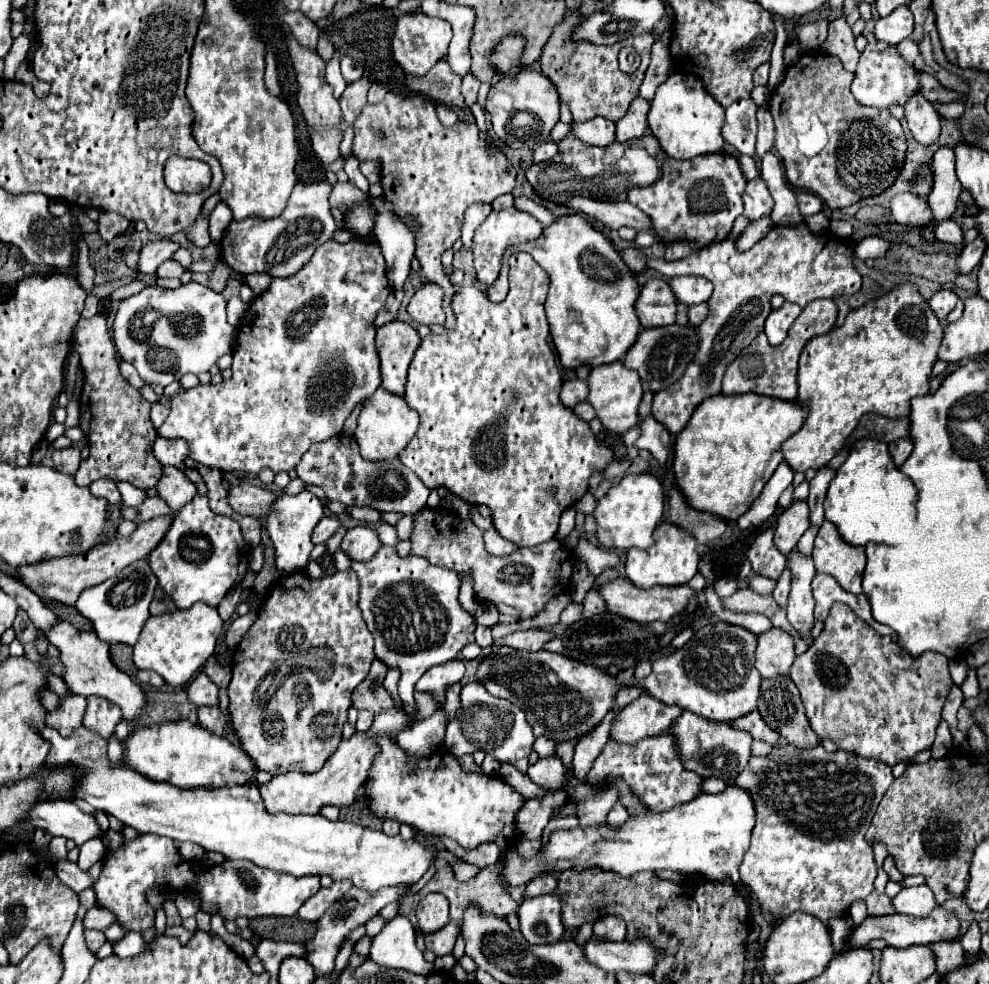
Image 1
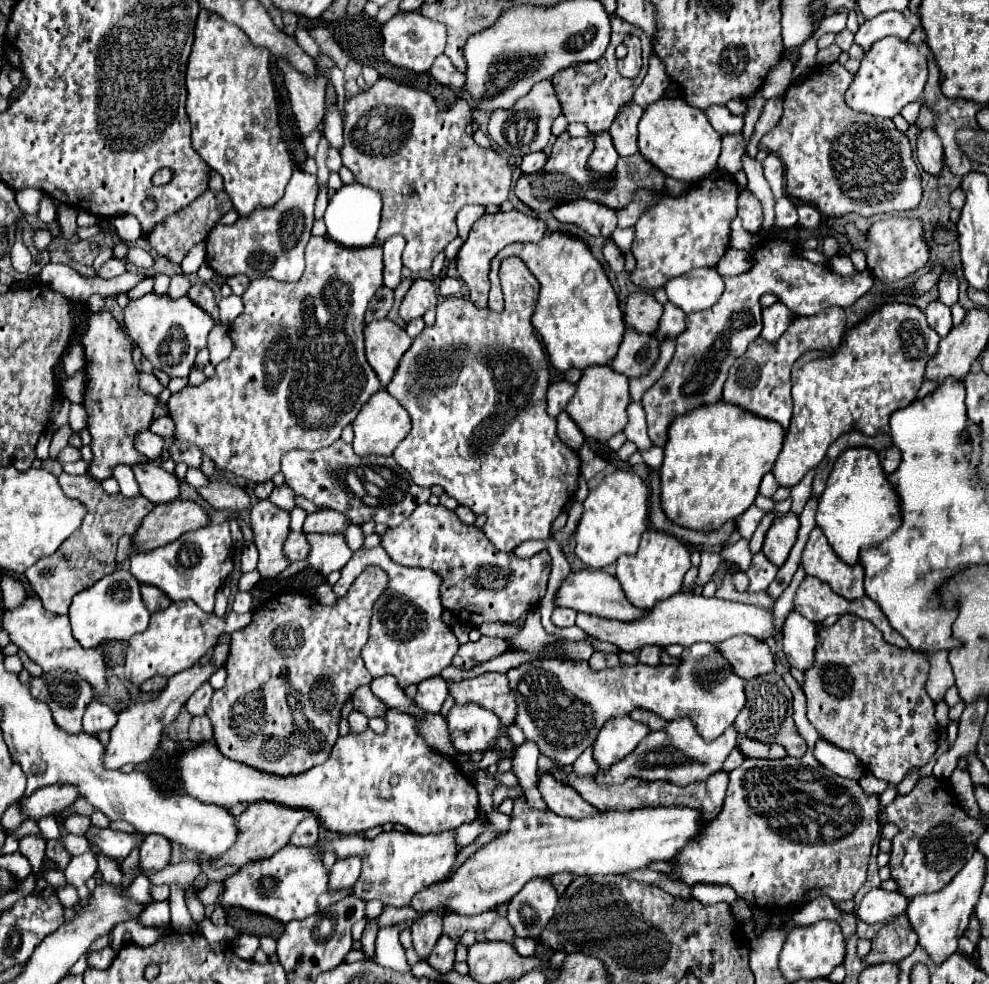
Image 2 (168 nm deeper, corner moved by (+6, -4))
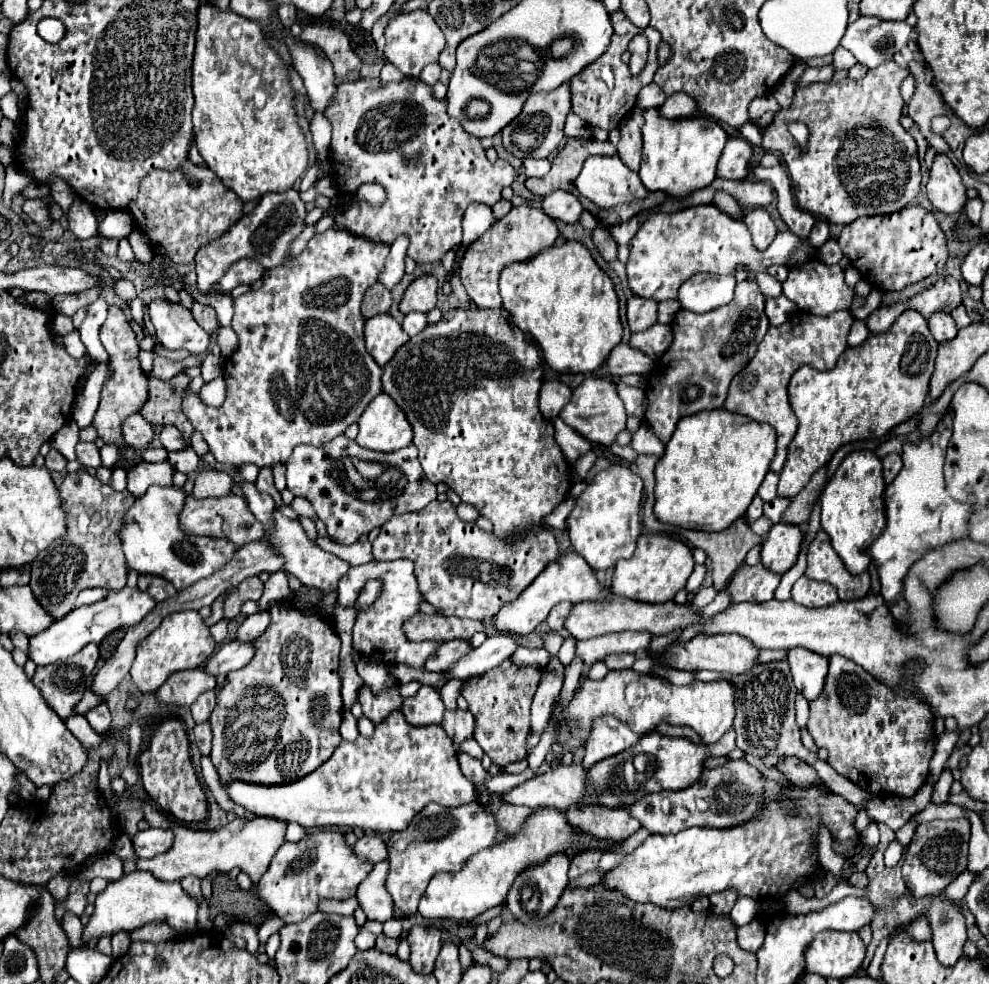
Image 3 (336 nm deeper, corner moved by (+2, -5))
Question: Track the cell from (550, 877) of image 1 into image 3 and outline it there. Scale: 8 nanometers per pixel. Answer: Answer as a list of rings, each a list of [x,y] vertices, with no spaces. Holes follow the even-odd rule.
[[[581,852],[581,854],[575,854],[571,858],[571,866],[569,866],[569,880],[575,880],[583,872],[595,870],[597,864],[599,864],[599,858],[601,858],[601,852]]]

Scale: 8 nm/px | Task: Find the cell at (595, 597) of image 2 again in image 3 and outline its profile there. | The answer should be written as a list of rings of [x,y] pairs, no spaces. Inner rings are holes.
[[[575,552],[559,554],[559,558],[555,562],[549,562],[549,566],[513,602],[507,602],[499,608],[499,612],[493,616],[491,624],[499,632],[515,634],[517,638],[525,638],[547,618],[553,604],[563,602],[563,600],[575,604],[575,602],[585,602],[591,598],[605,598],[607,594],[611,594],[611,592],[607,588],[599,586],[593,570],[589,570],[589,564],[579,554],[575,554]]]

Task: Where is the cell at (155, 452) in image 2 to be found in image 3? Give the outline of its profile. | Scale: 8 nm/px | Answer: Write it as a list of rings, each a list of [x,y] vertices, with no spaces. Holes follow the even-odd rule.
[[[131,414],[121,426],[121,434],[127,446],[135,450],[145,450],[153,438],[153,428],[149,426],[149,422],[145,422],[141,414]]]

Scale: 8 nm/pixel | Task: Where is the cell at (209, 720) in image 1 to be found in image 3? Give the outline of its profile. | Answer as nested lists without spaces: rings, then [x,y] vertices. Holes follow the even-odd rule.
[[[209,722],[195,726],[195,740],[197,740],[197,746],[203,756],[209,756],[209,752],[211,752],[211,738],[213,738],[213,734],[211,734]]]

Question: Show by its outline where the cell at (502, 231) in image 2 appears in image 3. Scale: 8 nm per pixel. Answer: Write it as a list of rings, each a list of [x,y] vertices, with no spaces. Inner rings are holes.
[[[517,206],[511,208],[507,216],[497,220],[481,238],[477,238],[463,254],[461,260],[461,282],[475,302],[477,308],[501,308],[499,296],[499,274],[507,264],[523,262],[533,258],[535,254],[551,248],[559,238],[559,228],[553,218],[549,218],[543,210],[531,206]]]

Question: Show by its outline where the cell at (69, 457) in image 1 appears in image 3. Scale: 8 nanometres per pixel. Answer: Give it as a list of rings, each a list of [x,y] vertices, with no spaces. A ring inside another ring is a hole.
[[[79,442],[77,444],[77,460],[85,468],[99,468],[101,466],[101,456],[99,448],[93,442]]]

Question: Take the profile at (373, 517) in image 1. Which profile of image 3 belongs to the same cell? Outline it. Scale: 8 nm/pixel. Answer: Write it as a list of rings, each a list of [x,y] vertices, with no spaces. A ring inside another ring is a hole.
[[[295,496],[295,498],[293,498],[291,508],[293,508],[299,516],[303,516],[303,518],[311,518],[311,520],[315,520],[315,518],[317,518],[317,516],[315,516],[315,512],[313,512],[311,502],[309,502],[309,500],[305,500],[305,498],[301,498],[301,496]]]

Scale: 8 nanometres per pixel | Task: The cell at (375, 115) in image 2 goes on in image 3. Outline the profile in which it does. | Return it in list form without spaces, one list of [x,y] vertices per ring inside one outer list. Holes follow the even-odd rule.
[[[359,78],[353,82],[341,82],[333,94],[333,104],[325,110],[327,120],[333,126],[331,160],[333,180],[337,194],[349,200],[349,206],[341,216],[335,216],[335,226],[349,230],[357,236],[389,244],[397,234],[409,236],[407,254],[421,264],[439,262],[447,250],[461,244],[462,218],[465,208],[473,202],[493,206],[501,200],[501,190],[511,186],[515,170],[509,162],[497,160],[491,164],[477,138],[469,138],[453,118],[449,118],[443,100],[435,100],[431,94],[417,98],[417,80],[381,84],[379,78]],[[361,184],[381,184],[387,192],[387,200],[381,206],[355,200]]]

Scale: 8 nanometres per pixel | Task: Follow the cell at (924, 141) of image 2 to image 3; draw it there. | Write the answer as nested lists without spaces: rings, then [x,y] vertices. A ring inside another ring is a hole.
[[[943,154],[935,156],[927,182],[927,196],[931,204],[945,214],[961,212],[967,202],[967,190],[961,176],[953,162],[947,160],[947,156]]]

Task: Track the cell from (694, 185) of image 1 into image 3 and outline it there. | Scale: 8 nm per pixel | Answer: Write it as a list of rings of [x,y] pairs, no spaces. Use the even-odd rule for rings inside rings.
[[[707,204],[707,206],[693,206],[693,208],[683,208],[677,214],[653,214],[649,216],[641,228],[637,230],[637,234],[633,236],[633,240],[629,242],[629,260],[627,260],[627,282],[629,288],[635,296],[641,298],[649,298],[655,302],[661,300],[675,300],[679,286],[689,280],[691,276],[699,274],[699,272],[711,272],[711,274],[735,274],[737,268],[747,268],[749,272],[763,272],[773,264],[787,264],[789,254],[799,246],[799,238],[795,234],[781,232],[775,242],[769,246],[769,250],[759,252],[753,242],[751,242],[751,234],[745,226],[745,222],[739,222],[735,218],[731,218],[729,214],[721,212],[717,206]]]

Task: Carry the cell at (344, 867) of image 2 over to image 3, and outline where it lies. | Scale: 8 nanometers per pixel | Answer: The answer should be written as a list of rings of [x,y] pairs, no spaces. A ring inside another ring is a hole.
[[[365,834],[363,838],[359,838],[355,842],[355,850],[357,850],[357,854],[369,858],[373,864],[389,858],[387,840],[381,834]]]

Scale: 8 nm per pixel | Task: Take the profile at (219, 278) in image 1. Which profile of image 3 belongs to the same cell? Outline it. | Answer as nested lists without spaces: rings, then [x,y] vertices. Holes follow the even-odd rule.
[[[195,302],[193,306],[193,318],[199,322],[199,326],[211,336],[219,330],[219,322],[217,322],[217,316],[215,316],[215,310],[211,306],[203,306],[199,302]]]

